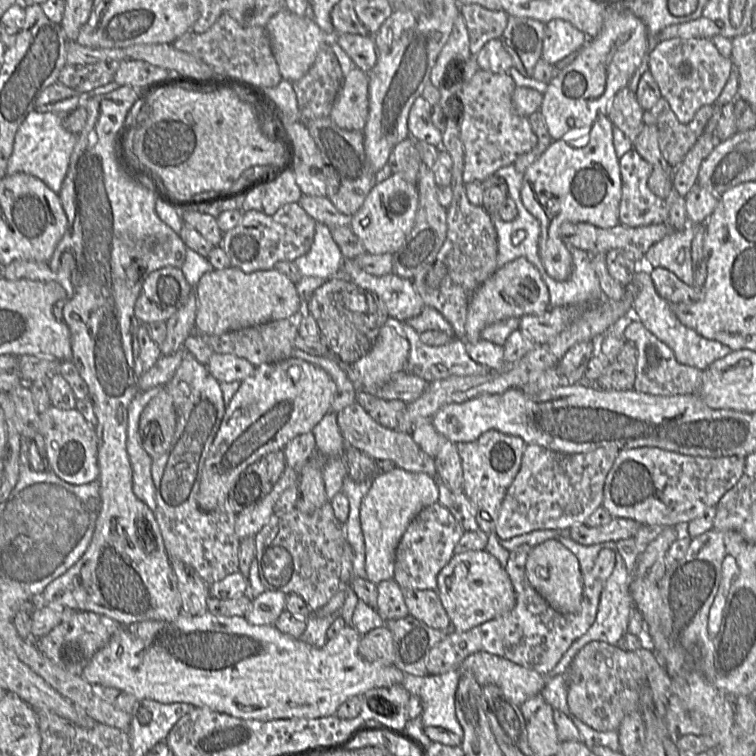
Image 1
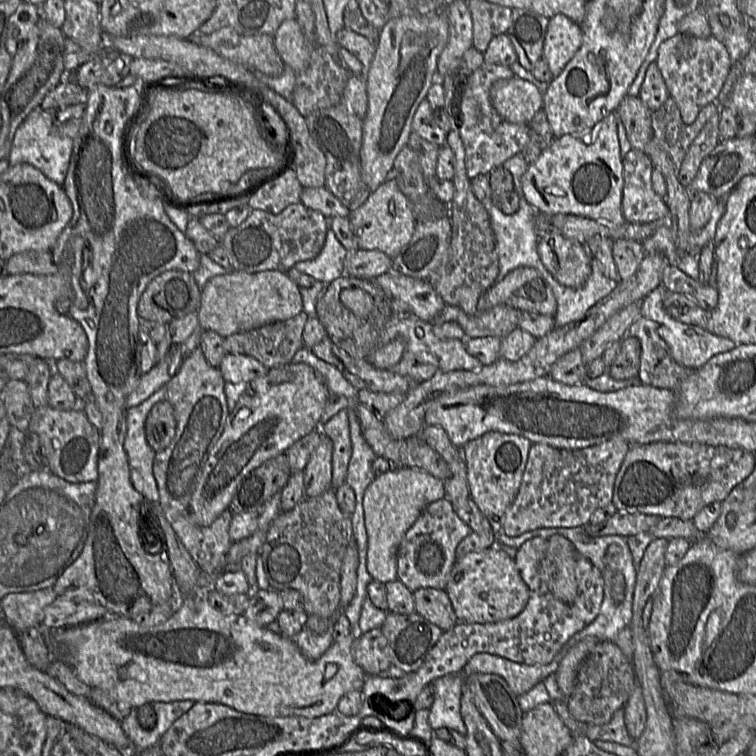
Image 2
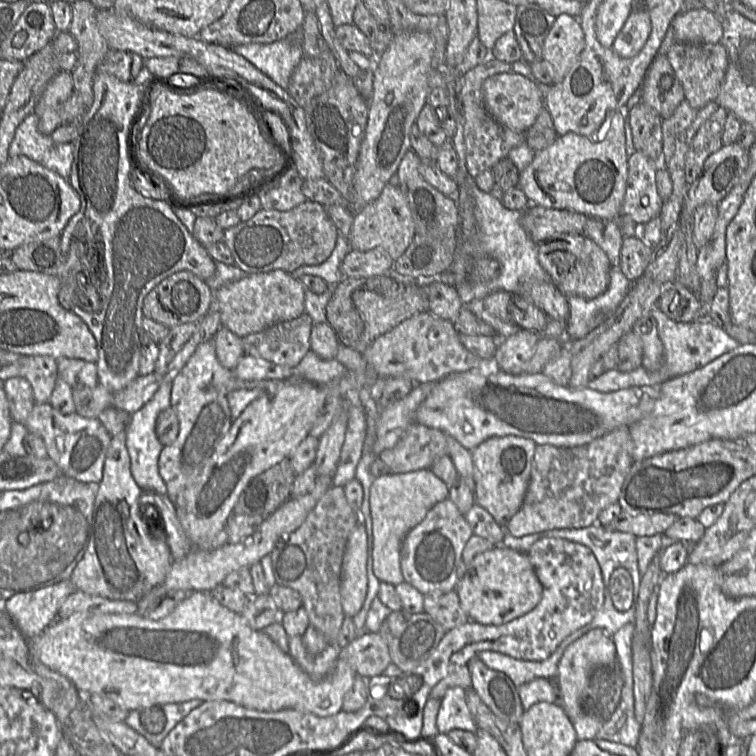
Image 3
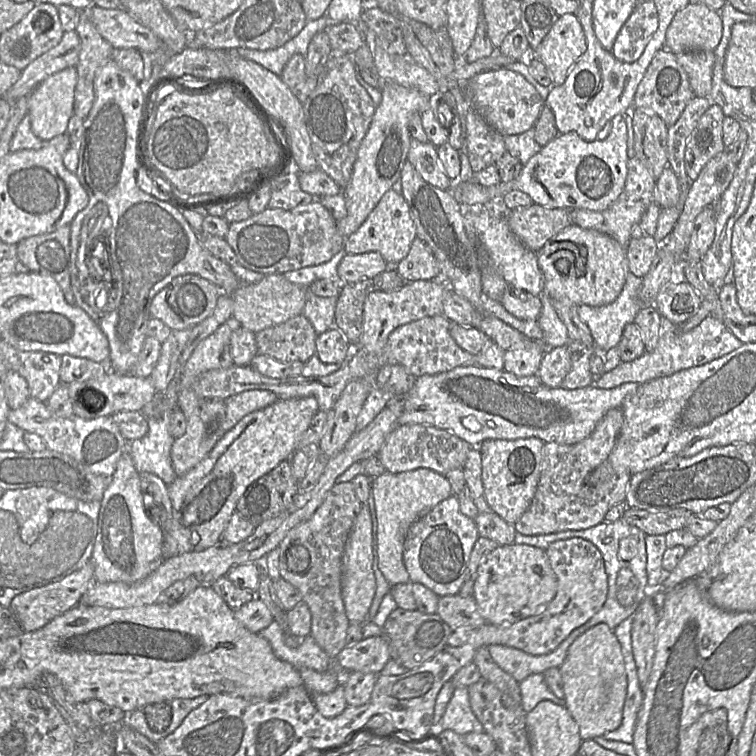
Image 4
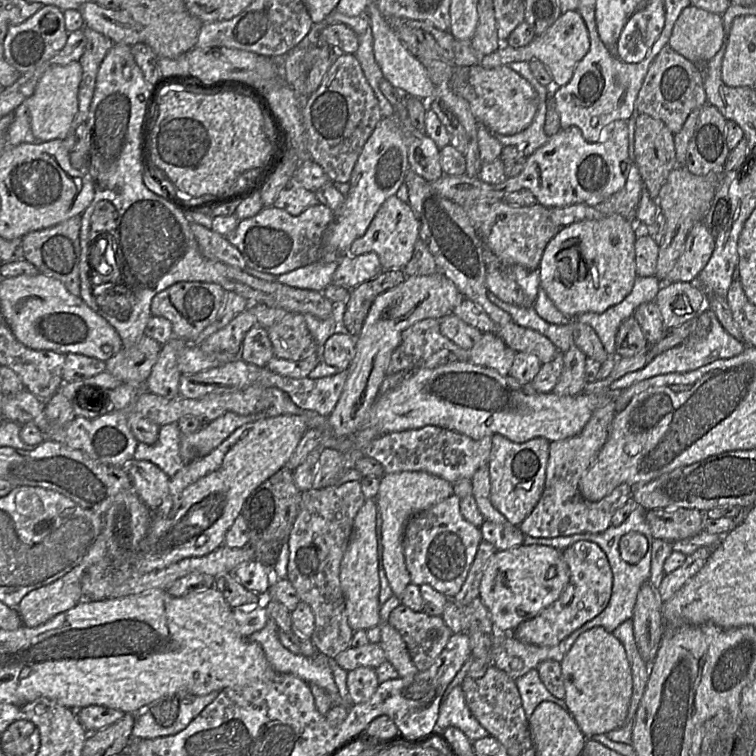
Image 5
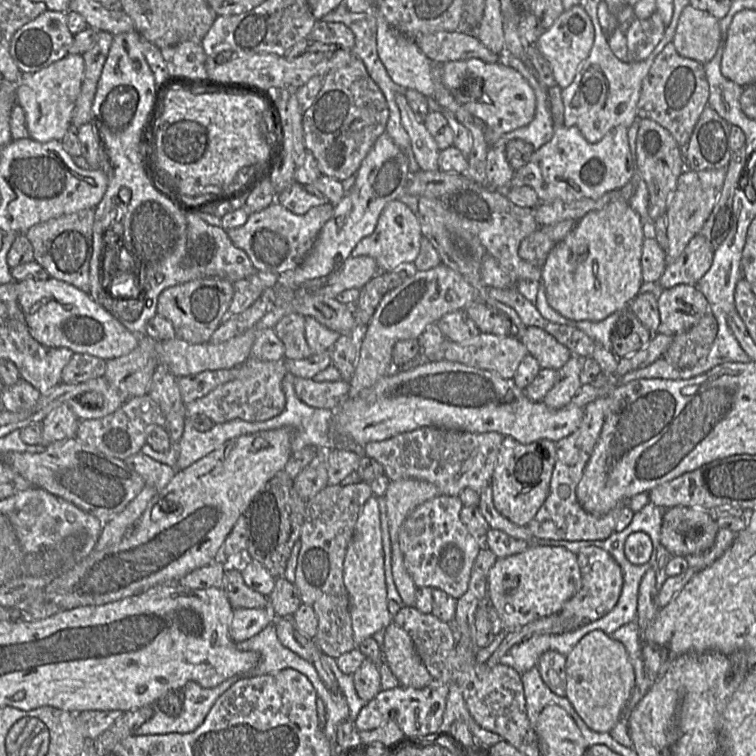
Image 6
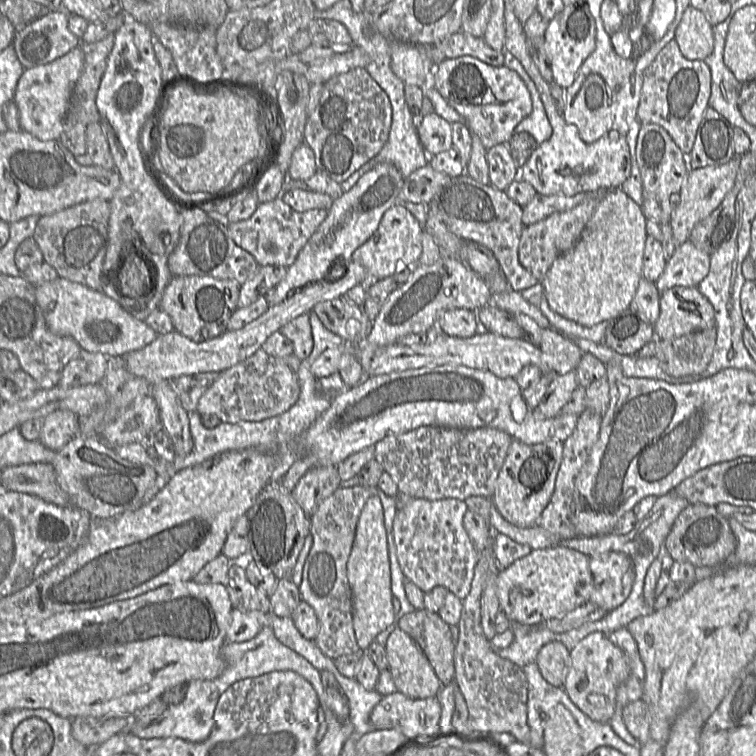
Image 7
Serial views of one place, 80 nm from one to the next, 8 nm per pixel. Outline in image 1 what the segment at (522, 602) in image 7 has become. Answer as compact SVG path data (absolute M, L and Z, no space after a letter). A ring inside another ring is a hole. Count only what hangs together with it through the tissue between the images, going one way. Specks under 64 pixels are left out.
M486 550L454 554L437 575L436 591L451 621L451 630L458 633L508 613L516 604L515 592L505 568Z

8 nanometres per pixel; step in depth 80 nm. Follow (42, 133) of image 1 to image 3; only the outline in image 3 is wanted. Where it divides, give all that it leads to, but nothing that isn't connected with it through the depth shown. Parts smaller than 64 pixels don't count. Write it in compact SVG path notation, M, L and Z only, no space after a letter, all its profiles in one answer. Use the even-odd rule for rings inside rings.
M35 113L25 117L10 144L9 157L27 156L68 179L73 163L72 142L56 144L51 136L42 134L37 125L38 117Z

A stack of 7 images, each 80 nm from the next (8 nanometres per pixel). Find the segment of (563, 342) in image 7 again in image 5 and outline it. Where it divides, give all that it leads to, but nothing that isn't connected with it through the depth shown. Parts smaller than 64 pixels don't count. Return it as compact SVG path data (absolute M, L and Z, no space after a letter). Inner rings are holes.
M512 321L497 326L495 334L517 352L535 354L541 364L552 361L559 353L557 347L544 335L530 328L521 327Z

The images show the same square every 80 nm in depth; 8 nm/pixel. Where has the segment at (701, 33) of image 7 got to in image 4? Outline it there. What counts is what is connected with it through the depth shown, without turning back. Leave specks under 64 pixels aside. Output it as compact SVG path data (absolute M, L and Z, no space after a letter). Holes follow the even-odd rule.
M691 1L679 10L670 23L665 48L674 54L714 51L722 37L719 11Z

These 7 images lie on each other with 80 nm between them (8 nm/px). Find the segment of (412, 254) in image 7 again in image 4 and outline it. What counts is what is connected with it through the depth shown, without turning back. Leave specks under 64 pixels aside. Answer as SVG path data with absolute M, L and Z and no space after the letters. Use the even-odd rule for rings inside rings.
M391 188L383 195L362 225L345 239L344 250L346 254L379 252L389 266L395 266L408 255L416 237L416 226L408 203L402 194Z

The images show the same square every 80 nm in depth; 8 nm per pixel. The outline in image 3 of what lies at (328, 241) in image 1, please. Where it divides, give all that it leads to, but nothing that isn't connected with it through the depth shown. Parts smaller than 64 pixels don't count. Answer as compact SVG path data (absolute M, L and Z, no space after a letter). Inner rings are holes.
M338 234L335 248L326 261L319 265L301 266L291 272L291 275L298 280L303 275L317 276L334 287L343 278L341 263L350 250L348 239Z

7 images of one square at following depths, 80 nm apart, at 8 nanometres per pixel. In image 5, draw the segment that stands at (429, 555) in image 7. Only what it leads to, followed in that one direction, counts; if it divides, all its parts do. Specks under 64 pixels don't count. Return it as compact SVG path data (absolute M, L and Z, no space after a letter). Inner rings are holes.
M454 494L413 515L405 527L403 552L414 585L429 585L452 599L462 588L481 541L480 529L460 514L460 499Z

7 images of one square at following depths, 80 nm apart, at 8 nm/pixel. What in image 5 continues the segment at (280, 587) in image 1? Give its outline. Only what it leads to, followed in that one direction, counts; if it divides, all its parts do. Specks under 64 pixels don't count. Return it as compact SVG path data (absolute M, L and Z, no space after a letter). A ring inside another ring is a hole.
M359 481L304 491L298 516L287 540L286 578L297 591L299 599L313 611L315 625L310 640L320 653L331 659L351 647L354 633L348 623L339 575L354 518L365 500Z

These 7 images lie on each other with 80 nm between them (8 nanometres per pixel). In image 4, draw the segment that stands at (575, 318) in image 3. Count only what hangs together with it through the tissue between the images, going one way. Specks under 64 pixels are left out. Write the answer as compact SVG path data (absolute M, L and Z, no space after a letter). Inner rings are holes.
M628 273L625 285L611 304L604 306L578 305L577 313L590 329L597 353L605 353L618 346L623 330L634 319L643 306L639 299L642 278Z

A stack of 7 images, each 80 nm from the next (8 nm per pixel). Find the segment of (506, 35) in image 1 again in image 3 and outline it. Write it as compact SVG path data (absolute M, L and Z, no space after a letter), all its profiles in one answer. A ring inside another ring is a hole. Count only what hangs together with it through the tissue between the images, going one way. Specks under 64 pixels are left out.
M534 3L517 6L512 31L522 51L522 60L527 64L542 60L544 40L555 22L555 18Z

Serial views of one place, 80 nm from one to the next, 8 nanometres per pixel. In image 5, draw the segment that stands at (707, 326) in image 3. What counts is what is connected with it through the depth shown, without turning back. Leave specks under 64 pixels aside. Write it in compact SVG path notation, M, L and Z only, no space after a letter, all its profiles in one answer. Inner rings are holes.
M709 311L709 316L711 320L710 330L707 336L702 341L700 341L699 343L683 342L682 344L663 352L662 354L656 356L644 368L627 373L620 379L614 381L609 386L609 389L612 391L621 392L622 390L629 388L630 386L640 381L655 376L666 375L671 373L690 372L701 368L707 364L710 364L716 360L729 359L741 354L745 350L745 347L747 345L728 334L713 312Z

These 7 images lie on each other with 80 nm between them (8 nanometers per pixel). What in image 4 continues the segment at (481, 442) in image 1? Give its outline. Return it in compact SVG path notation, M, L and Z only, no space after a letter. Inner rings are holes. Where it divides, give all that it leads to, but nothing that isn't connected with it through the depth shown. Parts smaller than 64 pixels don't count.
M530 437L517 440L491 439L478 448L482 461L484 496L490 509L506 523L514 525L530 506L540 477L544 442Z

